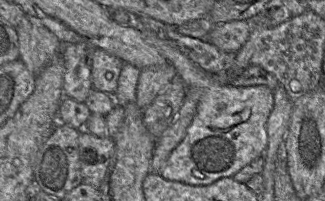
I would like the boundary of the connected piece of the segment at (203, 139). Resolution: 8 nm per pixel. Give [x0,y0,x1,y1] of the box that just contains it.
[139,29,273,185]

